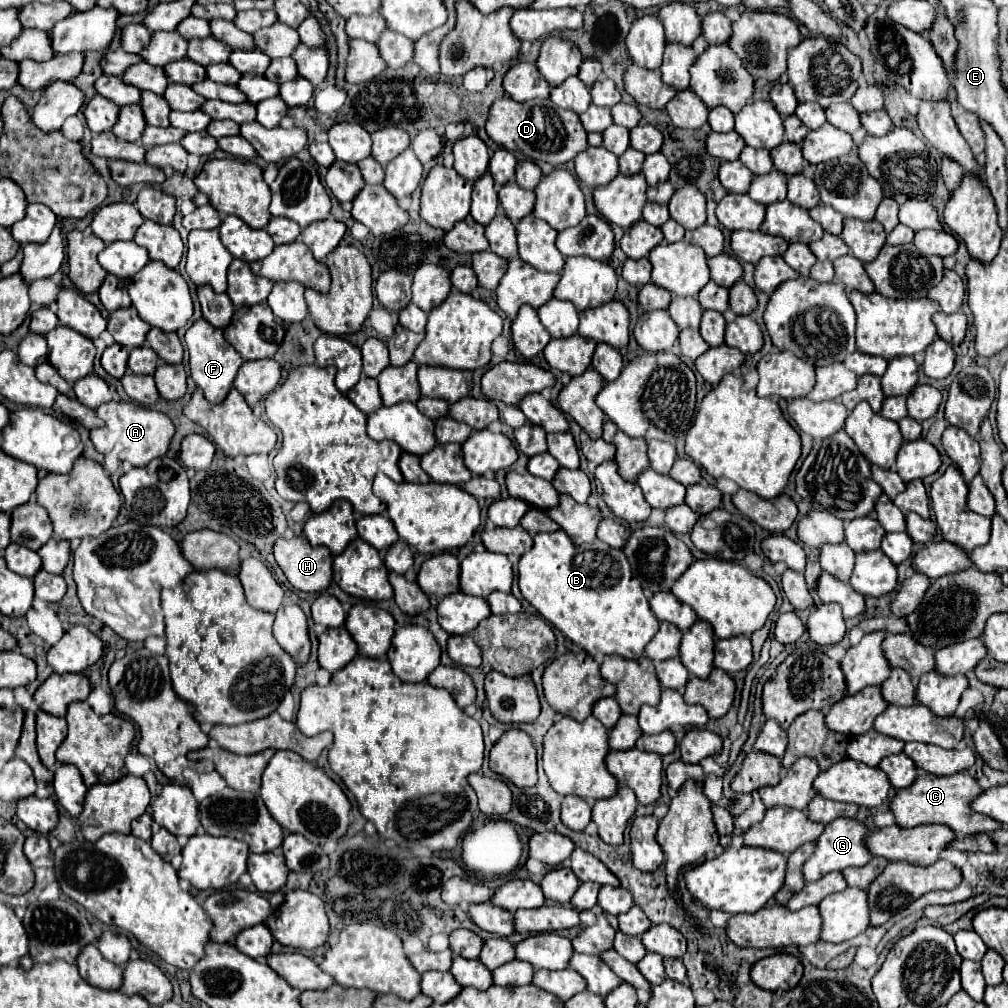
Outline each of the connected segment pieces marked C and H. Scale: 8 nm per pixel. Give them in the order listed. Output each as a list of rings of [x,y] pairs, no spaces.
[[[960,772],[954,776],[924,774],[924,776],[918,776],[914,784],[908,786],[906,790],[898,790],[890,802],[890,808],[896,816],[896,824],[902,828],[912,828],[920,824],[946,824],[958,834],[980,834],[980,832],[990,834],[990,832],[1000,830],[1002,824],[970,808],[972,800],[978,798],[978,794],[982,792],[984,790],[980,788],[978,780],[972,778],[968,772]]]
[[[278,538],[274,558],[296,590],[324,592],[332,580],[332,552],[326,546],[312,546],[306,538]]]

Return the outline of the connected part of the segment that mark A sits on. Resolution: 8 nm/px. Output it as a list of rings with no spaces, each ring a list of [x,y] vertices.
[[[106,402],[96,410],[96,414],[104,420],[102,428],[90,430],[90,440],[96,450],[106,454],[118,448],[118,458],[130,462],[132,466],[146,466],[150,460],[164,456],[174,436],[174,424],[166,414],[138,406],[134,402]]]

